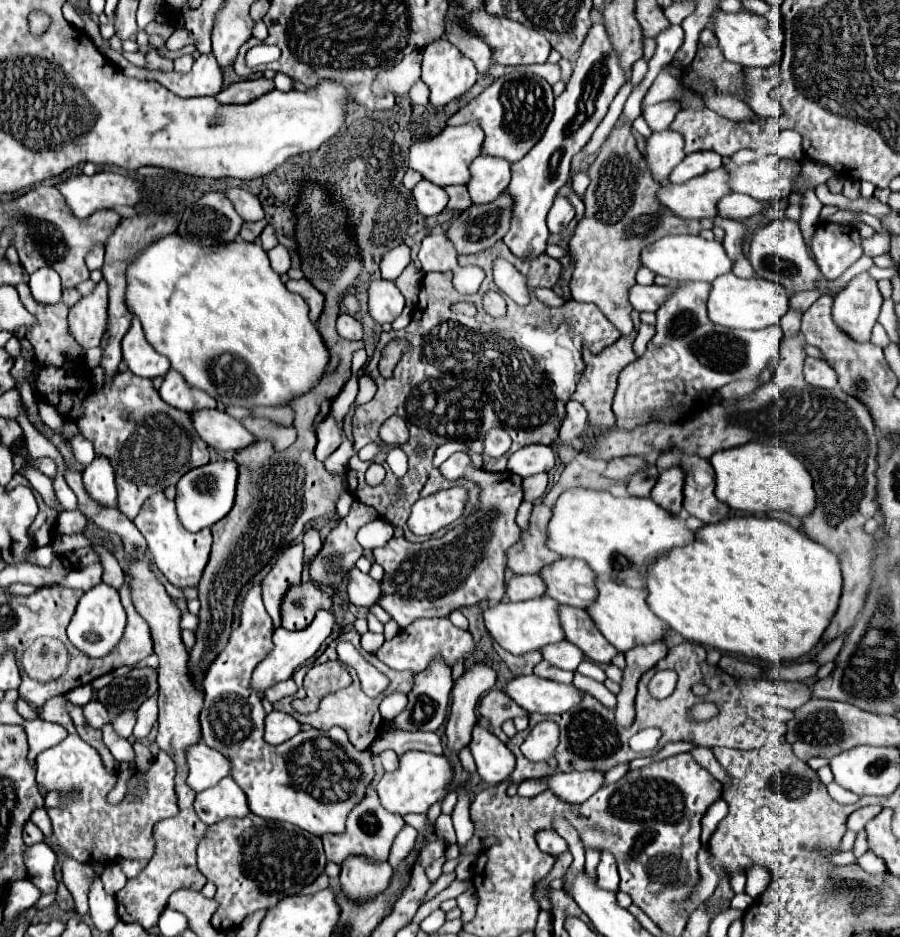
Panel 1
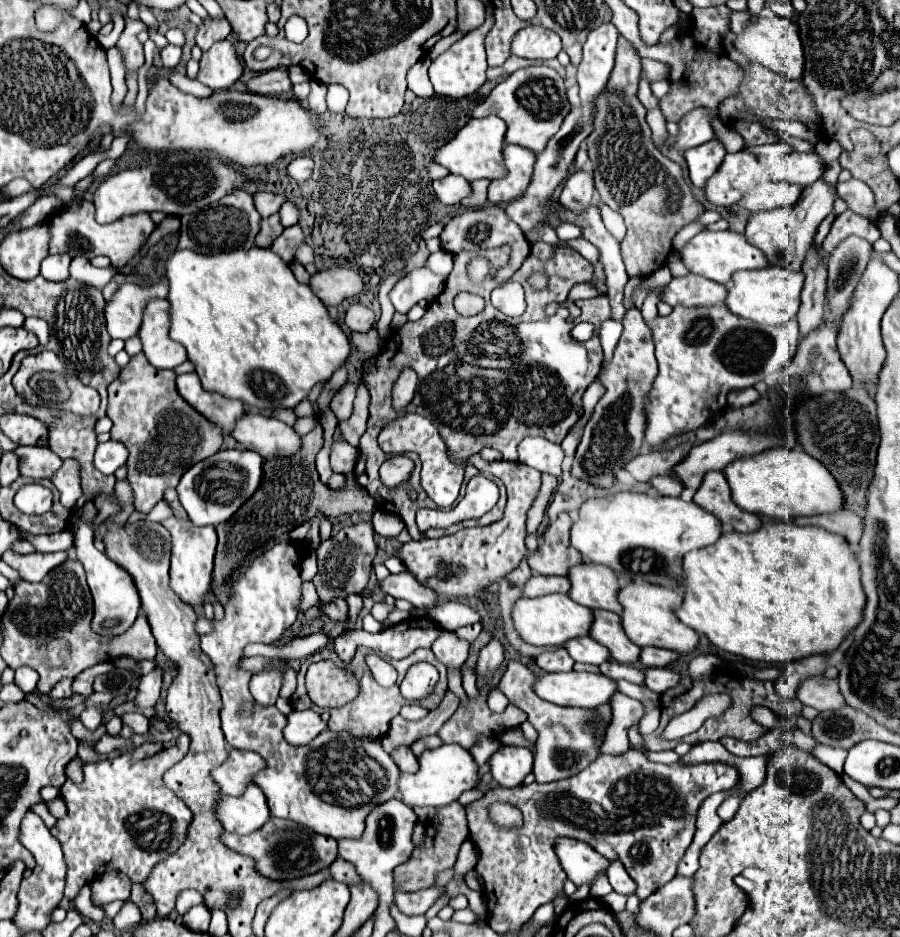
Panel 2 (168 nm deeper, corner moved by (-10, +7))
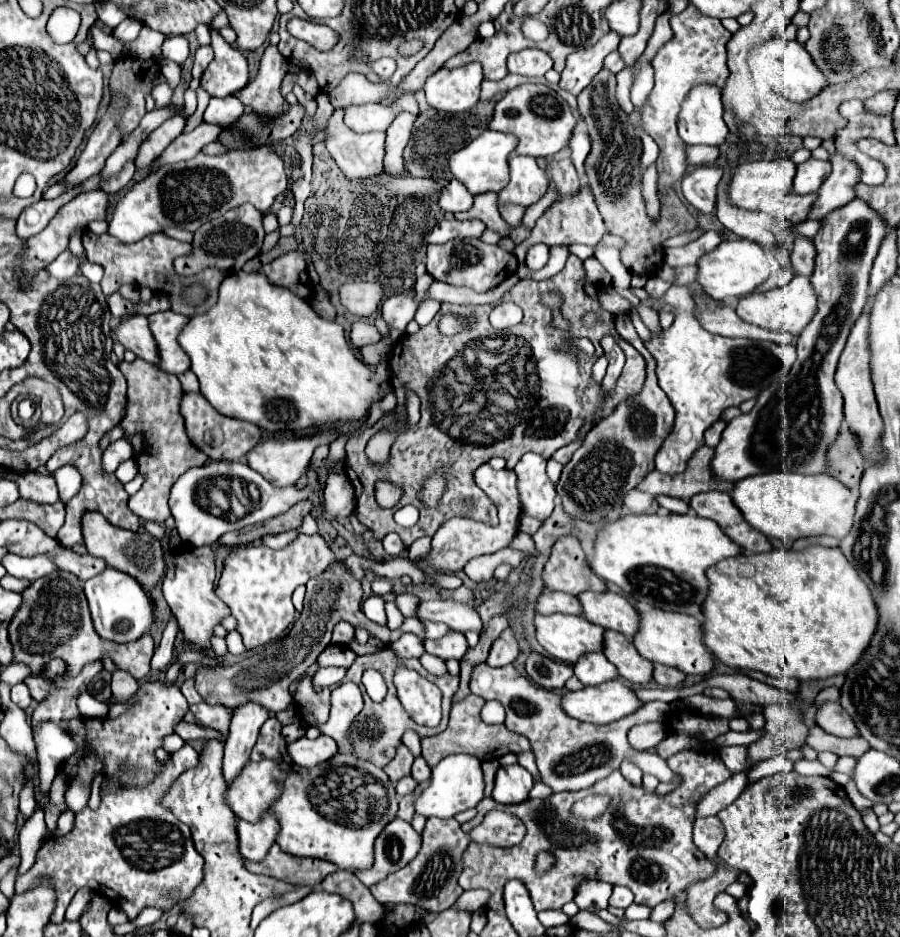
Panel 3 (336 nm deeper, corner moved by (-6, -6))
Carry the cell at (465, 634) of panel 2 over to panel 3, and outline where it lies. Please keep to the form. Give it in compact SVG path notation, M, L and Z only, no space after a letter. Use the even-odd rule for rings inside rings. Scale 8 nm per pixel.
M421 621L423 629L425 629L425 639L437 639L443 637L443 633L449 631L449 627L445 623L435 623L435 621Z

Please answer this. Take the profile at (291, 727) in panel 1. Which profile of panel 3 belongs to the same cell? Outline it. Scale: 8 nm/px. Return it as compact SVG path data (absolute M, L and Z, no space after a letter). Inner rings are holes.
M321 735L313 741L307 737L301 737L293 743L289 743L287 751L289 751L289 757L293 759L293 763L297 763L299 767L311 769L323 761L329 761L333 755L337 755L339 747L331 737Z

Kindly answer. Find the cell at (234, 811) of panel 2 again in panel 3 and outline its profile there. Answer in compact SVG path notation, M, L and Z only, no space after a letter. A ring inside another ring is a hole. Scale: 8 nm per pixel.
M265 813L263 819L255 825L247 823L247 821L239 821L237 825L239 831L239 851L245 859L249 861L263 861L267 851L271 849L271 845L277 839L279 833L279 823L275 819L275 815Z

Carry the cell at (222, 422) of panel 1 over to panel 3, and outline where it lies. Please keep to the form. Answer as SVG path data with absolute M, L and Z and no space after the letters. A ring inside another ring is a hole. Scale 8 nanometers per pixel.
M329 428L309 437L309 439L267 439L263 443L259 443L249 455L247 455L247 463L251 465L251 469L259 471L263 477L267 477L267 481L271 481L271 485L277 487L287 487L287 485L295 485L303 473L307 471L309 459L315 451L315 447L321 444L330 444L339 436L340 432L337 428Z

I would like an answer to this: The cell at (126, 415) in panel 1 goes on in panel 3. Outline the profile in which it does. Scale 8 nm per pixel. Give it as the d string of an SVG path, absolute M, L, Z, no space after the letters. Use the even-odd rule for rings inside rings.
M135 359L133 363L123 361L119 365L123 375L127 377L129 389L127 389L127 409L125 417L121 421L121 427L125 429L125 439L133 445L135 451L135 463L139 467L139 473L147 475L147 481L143 487L129 497L129 509L143 521L155 521L163 523L169 513L169 491L173 483L191 467L201 467L207 463L207 455L201 453L187 437L185 423L179 411L183 389L175 375L169 375L165 371L159 373L157 367L145 363L143 359Z

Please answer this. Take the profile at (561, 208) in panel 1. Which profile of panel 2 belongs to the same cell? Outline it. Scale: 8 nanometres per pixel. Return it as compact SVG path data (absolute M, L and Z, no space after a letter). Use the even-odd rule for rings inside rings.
M579 170L565 180L563 192L559 196L559 204L563 204L563 208L575 214L585 212L593 204L593 190L595 190L593 178L587 172Z

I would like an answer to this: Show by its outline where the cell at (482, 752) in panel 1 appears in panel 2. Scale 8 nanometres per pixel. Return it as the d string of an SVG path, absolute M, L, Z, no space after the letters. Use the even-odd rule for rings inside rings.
M503 744L491 758L489 758L491 774L497 784L513 788L523 782L523 778L533 768L533 754L521 746L507 746Z

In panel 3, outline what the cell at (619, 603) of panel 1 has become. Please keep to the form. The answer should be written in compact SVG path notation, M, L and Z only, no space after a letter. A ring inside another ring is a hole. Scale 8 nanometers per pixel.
M663 609L641 613L641 627L633 637L633 643L639 655L649 659L651 663L669 665L681 669L687 675L707 675L713 671L713 655L703 645L703 625L691 615L679 615Z

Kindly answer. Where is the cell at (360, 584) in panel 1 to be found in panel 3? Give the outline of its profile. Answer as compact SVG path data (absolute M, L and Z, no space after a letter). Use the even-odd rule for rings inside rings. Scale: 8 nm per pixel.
M451 599L423 601L419 605L417 617L419 619L441 621L449 629L459 631L459 633L467 633L467 631L481 633L481 629L483 629L483 621L481 621L479 613L471 605L463 605L463 603L457 603L457 601L451 601Z

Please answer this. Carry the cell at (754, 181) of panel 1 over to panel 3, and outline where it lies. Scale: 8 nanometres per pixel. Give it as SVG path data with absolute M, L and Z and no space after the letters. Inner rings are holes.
M809 159L801 165L797 165L797 175L793 181L793 191L799 195L805 193L815 193L823 181L831 173L831 163L829 161L819 161L819 159Z

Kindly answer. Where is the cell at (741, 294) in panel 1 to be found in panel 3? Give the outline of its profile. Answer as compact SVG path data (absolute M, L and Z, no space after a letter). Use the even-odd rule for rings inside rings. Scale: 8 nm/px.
M795 275L791 279L791 283L785 287L743 297L737 305L737 315L743 321L769 329L769 331L787 331L787 333L795 333L795 335L801 335L801 331L811 323L815 313L817 313L815 289L813 289L809 277L801 277L801 275Z

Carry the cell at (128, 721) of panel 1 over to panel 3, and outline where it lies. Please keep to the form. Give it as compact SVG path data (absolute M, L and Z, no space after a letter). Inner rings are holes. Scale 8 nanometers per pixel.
M171 615L171 619L167 621L167 625L165 625L165 629L163 629L161 643L159 643L159 647L155 649L155 655L153 655L153 661L151 661L151 671L153 671L153 673L165 671L167 665L171 663L171 659L173 659L173 641L175 641L177 631L179 631L177 619Z

